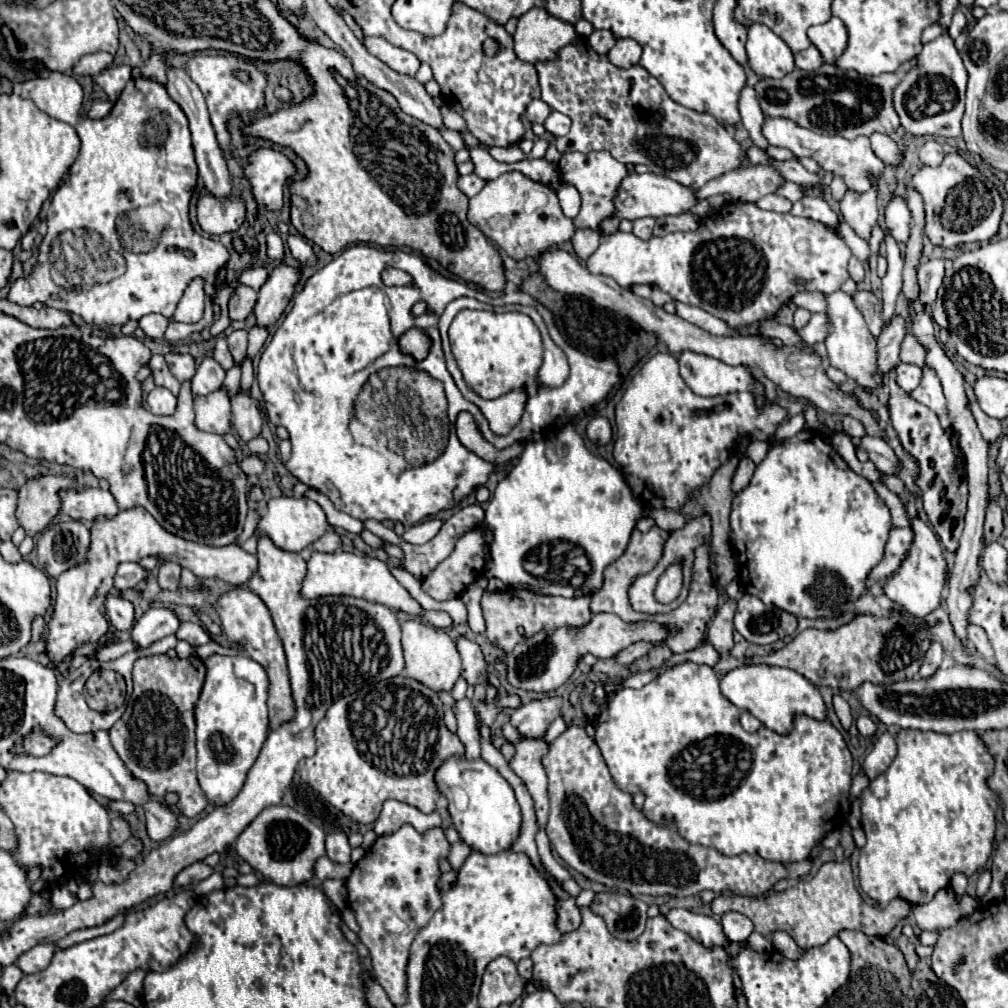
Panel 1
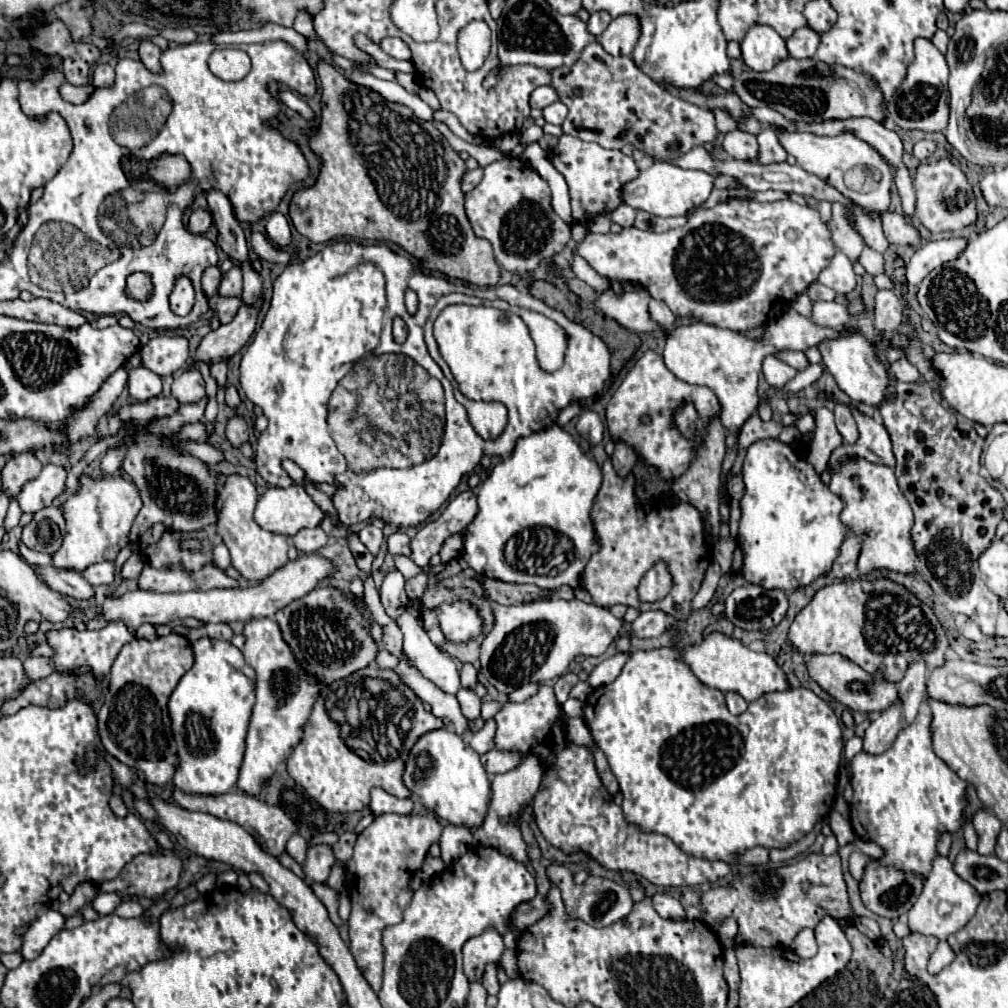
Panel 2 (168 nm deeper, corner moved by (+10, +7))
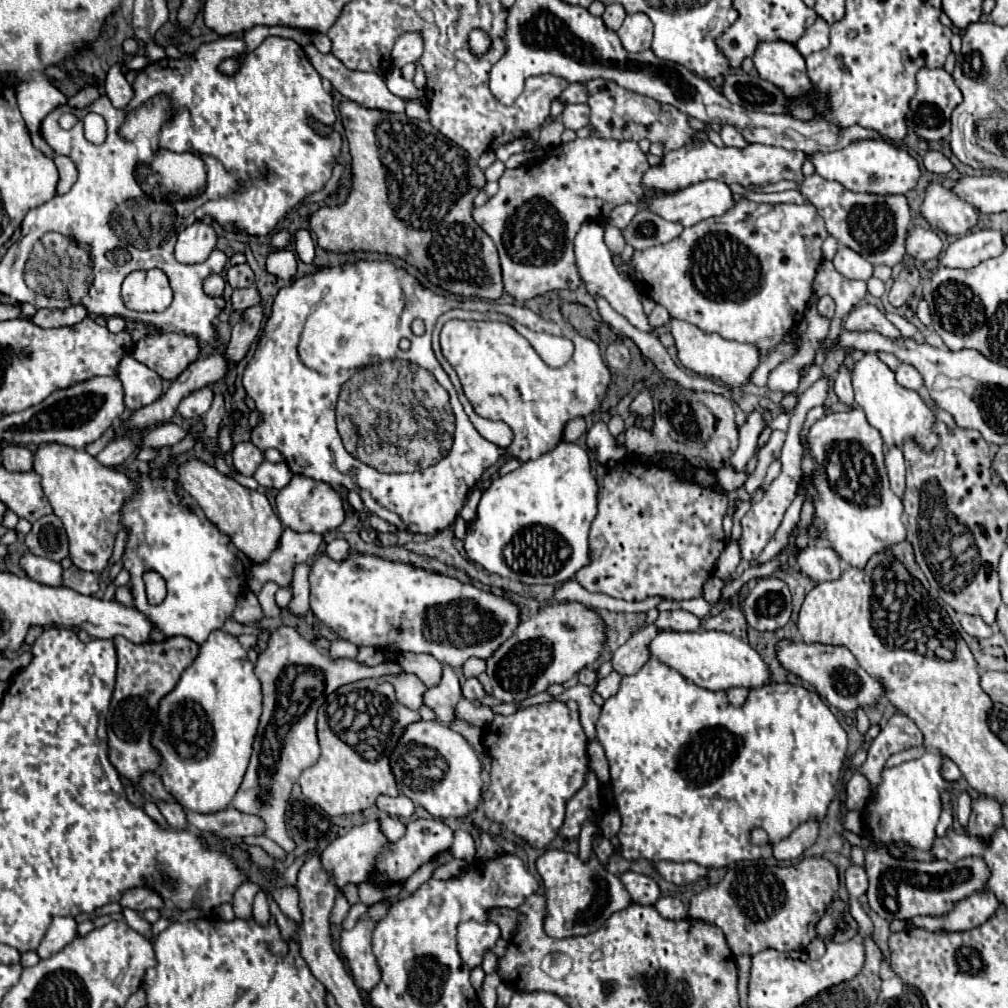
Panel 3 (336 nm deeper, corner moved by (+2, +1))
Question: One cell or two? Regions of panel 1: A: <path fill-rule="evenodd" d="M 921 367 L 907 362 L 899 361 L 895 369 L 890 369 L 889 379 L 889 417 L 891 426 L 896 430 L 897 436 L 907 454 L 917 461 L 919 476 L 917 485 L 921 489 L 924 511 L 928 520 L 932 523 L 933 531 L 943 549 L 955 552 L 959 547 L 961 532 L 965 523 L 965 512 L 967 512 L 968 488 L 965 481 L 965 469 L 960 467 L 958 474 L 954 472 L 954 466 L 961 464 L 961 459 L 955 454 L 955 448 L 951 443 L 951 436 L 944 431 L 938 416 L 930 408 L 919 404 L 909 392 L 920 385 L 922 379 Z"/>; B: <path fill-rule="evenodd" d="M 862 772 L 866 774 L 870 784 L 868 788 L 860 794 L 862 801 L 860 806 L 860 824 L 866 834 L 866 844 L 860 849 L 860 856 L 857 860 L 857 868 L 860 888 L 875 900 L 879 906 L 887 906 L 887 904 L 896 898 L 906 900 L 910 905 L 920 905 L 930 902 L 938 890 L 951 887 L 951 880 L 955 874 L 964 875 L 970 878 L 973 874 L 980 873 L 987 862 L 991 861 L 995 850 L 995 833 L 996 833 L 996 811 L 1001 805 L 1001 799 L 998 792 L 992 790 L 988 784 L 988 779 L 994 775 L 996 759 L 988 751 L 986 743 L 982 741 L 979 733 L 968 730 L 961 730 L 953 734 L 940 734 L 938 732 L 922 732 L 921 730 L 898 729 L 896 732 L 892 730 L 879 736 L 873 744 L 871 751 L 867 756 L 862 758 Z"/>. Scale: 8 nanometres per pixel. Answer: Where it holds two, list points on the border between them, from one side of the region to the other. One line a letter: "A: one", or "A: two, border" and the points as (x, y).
A: two, border (895, 369), (895, 383), (908, 393)
B: two, border (894, 732), (896, 752), (893, 760), (870, 783)

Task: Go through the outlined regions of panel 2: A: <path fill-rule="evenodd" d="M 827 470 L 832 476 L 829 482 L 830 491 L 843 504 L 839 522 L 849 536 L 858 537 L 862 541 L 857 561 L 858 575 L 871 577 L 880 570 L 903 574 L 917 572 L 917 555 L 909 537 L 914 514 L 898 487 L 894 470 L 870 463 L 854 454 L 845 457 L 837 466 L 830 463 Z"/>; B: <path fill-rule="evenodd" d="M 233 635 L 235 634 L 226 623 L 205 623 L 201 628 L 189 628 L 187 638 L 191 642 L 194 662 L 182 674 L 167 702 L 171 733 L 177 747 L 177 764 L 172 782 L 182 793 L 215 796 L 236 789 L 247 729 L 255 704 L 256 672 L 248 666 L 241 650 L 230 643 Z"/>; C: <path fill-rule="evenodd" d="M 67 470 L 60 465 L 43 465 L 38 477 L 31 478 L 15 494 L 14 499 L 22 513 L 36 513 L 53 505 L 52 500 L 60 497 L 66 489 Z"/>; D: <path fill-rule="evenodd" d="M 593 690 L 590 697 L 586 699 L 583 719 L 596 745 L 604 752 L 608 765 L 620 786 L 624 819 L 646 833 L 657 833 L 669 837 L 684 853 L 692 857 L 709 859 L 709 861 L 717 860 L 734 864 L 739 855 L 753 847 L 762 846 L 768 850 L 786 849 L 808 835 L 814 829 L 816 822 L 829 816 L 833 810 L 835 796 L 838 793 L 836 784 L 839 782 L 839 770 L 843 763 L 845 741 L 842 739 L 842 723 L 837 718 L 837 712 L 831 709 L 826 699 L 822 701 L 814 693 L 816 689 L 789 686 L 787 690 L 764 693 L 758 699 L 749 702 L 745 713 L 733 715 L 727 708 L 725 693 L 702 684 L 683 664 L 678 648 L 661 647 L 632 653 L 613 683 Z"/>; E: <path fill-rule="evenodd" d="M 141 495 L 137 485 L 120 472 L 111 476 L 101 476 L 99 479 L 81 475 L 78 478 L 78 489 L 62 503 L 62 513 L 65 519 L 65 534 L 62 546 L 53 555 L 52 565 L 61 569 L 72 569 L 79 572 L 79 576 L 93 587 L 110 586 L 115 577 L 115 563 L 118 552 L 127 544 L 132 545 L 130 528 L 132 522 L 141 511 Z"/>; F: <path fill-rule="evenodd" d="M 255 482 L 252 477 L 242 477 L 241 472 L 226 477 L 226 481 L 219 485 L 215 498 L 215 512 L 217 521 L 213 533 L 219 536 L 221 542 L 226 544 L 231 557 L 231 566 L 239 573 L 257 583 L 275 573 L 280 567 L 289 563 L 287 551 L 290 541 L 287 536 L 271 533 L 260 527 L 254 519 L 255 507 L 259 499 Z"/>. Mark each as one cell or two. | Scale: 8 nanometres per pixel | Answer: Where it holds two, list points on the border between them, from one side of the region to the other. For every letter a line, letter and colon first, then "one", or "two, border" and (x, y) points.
A: one
B: two, border (229, 641), (202, 636), (191, 642)
C: one
D: one
E: two, border (112, 562), (109, 560), (93, 562), (78, 571)
F: one

